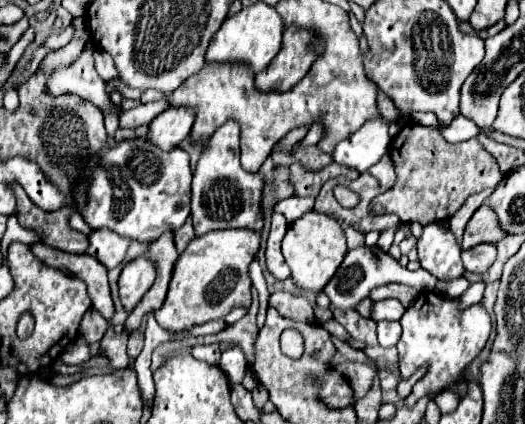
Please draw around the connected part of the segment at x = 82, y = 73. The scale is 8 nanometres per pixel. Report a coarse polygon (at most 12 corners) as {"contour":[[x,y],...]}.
{"contour":[[93,46],[69,68],[53,72],[53,96],[77,94],[115,114],[105,80],[95,72]]}

